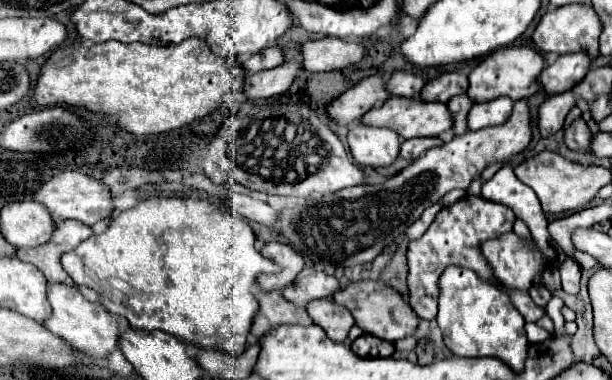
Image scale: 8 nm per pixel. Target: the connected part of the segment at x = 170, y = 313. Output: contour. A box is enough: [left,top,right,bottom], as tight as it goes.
[61,196,277,356]

